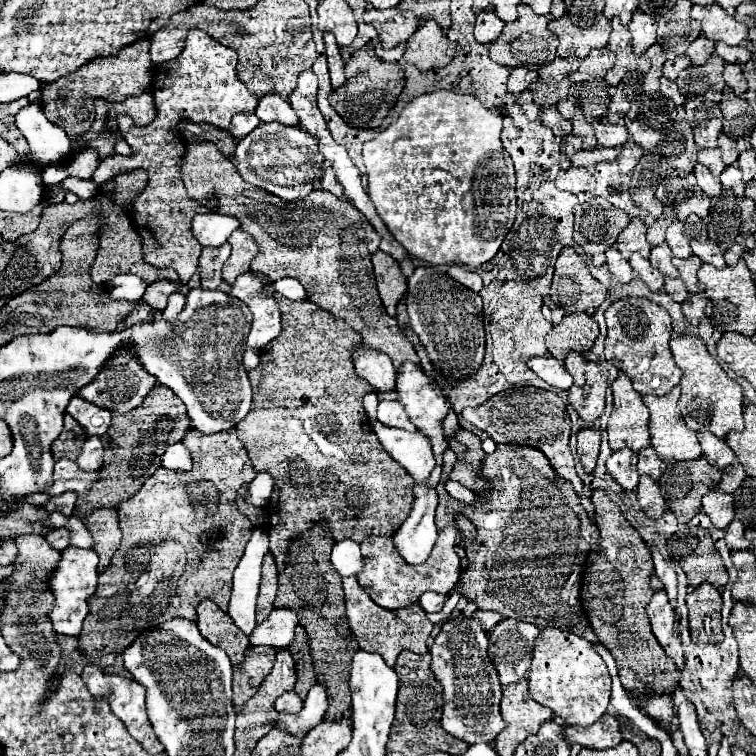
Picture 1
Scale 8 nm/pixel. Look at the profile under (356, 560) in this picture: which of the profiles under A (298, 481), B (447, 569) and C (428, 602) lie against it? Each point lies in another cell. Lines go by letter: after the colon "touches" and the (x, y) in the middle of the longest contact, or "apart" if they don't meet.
A: touches (349, 539)
B: touches (363, 558)
C: apart

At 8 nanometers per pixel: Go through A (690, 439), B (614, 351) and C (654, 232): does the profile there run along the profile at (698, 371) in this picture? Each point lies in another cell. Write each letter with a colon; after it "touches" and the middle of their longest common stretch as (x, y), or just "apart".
A: touches (681, 414)
B: touches (675, 362)
C: apart

